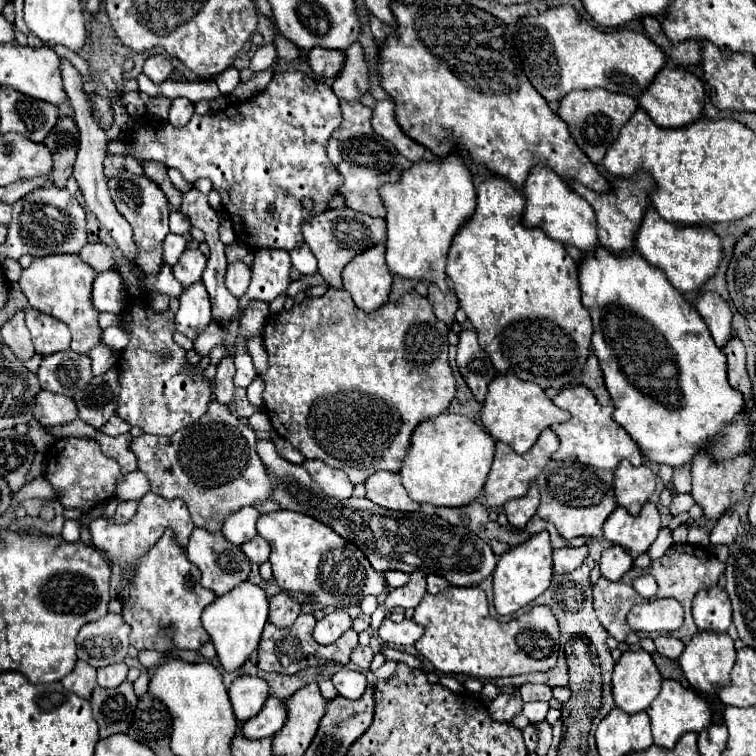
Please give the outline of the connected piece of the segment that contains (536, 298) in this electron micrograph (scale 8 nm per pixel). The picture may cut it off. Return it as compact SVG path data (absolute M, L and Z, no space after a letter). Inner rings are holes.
M489 178L485 182L481 182L481 186L477 188L477 208L473 218L459 230L459 234L455 236L451 250L449 250L449 262L447 262L447 276L453 282L455 294L459 298L459 306L465 310L467 318L471 320L473 328L477 330L479 336L479 346L489 354L493 366L497 372L505 374L507 370L511 370L517 378L521 380L531 380L537 382L543 390L547 388L555 388L561 390L565 386L573 386L579 382L579 372L583 372L585 362L587 362L587 354L589 354L589 346L591 346L591 334L593 334L593 322L591 322L591 314L589 310L583 306L581 302L581 288L579 288L579 270L577 264L573 262L573 258L567 254L565 246L561 242L551 240L541 228L527 228L523 224L523 212L525 212L525 196L523 192L515 190L507 180L503 178Z

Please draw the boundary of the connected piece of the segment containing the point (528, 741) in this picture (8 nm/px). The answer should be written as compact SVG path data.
M529 724L525 730L523 730L523 738L525 738L525 746L529 752L535 752L537 748L537 734L539 734L539 728L535 724Z

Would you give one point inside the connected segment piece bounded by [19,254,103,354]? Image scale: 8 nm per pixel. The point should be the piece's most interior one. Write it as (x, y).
(60, 285)

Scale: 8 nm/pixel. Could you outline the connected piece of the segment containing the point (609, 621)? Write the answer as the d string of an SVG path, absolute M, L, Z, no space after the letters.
M633 568L627 572L627 576L623 576L617 582L609 582L605 578L599 578L599 582L593 586L593 604L595 604L597 618L603 624L603 628L617 642L625 642L625 638L633 632L627 624L627 612L635 604L647 602L633 588L633 580L637 576L639 576L639 570Z

